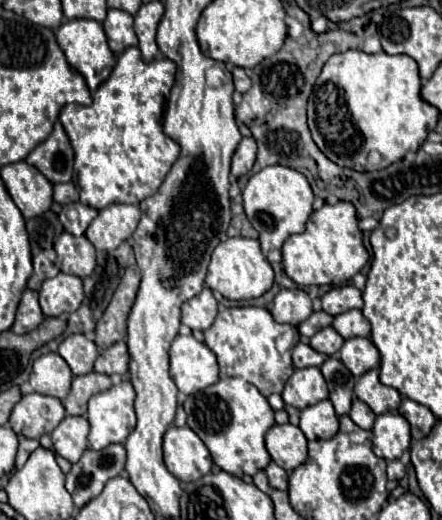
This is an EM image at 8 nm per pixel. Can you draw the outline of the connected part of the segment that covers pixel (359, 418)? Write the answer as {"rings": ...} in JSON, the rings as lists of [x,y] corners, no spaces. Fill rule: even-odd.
{"rings":[[[354,398],[354,400],[352,400],[350,418],[352,418],[354,424],[358,424],[360,428],[370,430],[370,428],[372,428],[372,422],[374,422],[374,418],[376,418],[376,414],[374,414],[364,402],[360,402],[358,398]]]}

